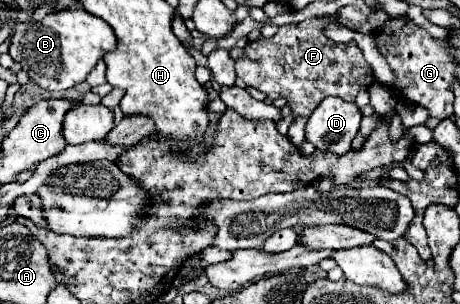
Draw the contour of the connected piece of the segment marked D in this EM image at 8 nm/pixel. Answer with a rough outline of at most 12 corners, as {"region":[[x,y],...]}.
{"region":[[324,98],[306,122],[306,140],[342,156],[362,114]]}

